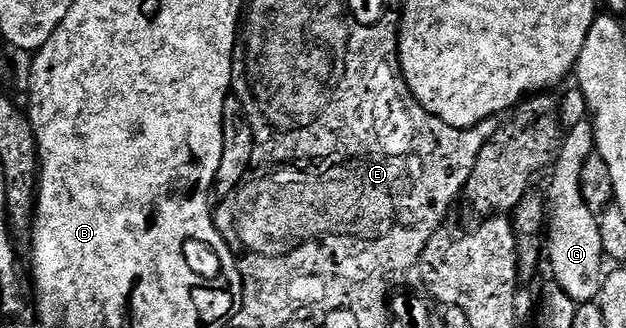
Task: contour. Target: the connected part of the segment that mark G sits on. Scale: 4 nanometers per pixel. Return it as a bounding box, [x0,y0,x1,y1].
[547,119,605,304]

